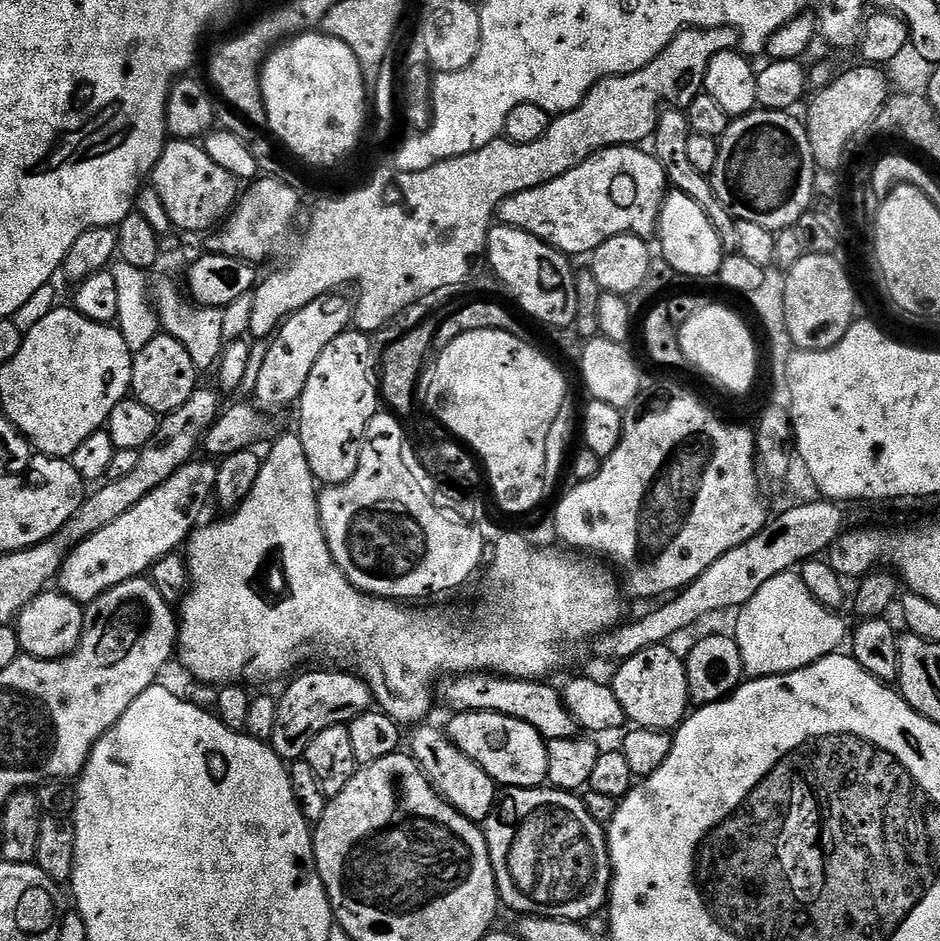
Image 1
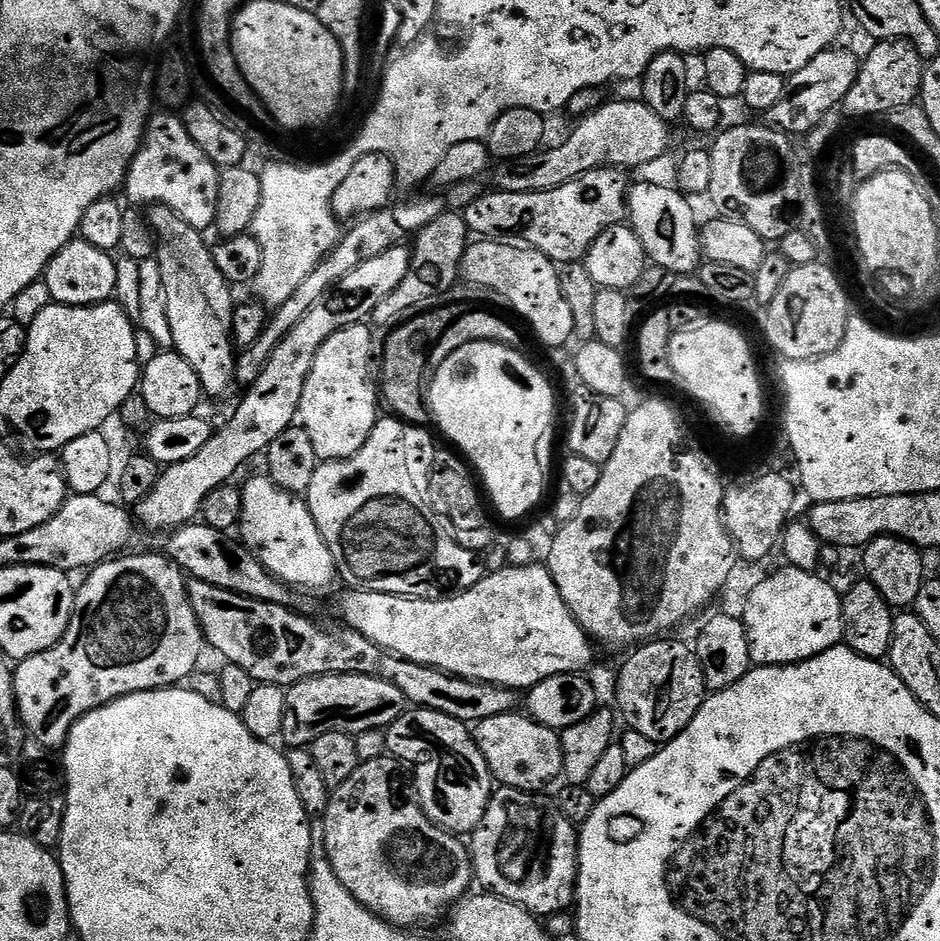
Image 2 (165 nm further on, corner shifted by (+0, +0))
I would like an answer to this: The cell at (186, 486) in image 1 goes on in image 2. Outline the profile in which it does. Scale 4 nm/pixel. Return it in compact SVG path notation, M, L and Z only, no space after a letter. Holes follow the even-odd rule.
M407 247L387 248L350 270L346 278L326 290L326 294L322 294L322 298L318 298L318 302L314 302L306 314L302 314L302 322L298 322L298 326L294 326L294 330L290 330L290 334L278 342L262 374L258 374L253 384L247 385L245 392L248 393L241 398L236 413L221 428L219 425L213 431L210 442L206 442L206 446L202 446L194 458L186 458L186 462L174 462L161 471L158 486L146 494L142 503L135 505L134 512L139 523L163 534L171 533L183 524L193 523L201 515L207 496L215 488L227 485L233 479L231 476L255 452L267 453L270 442L297 423L306 378L326 338L346 326L365 323L378 302L398 290L398 282L406 278L411 261L412 254Z

